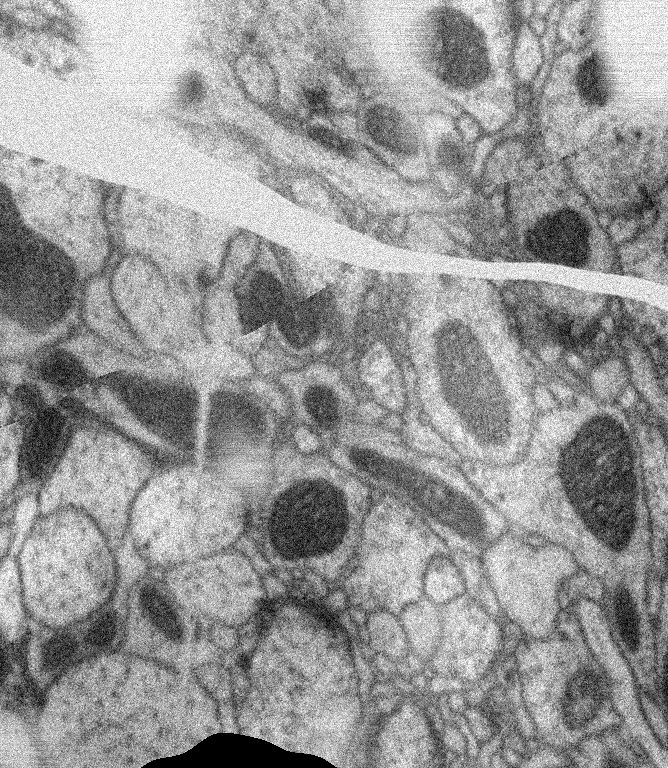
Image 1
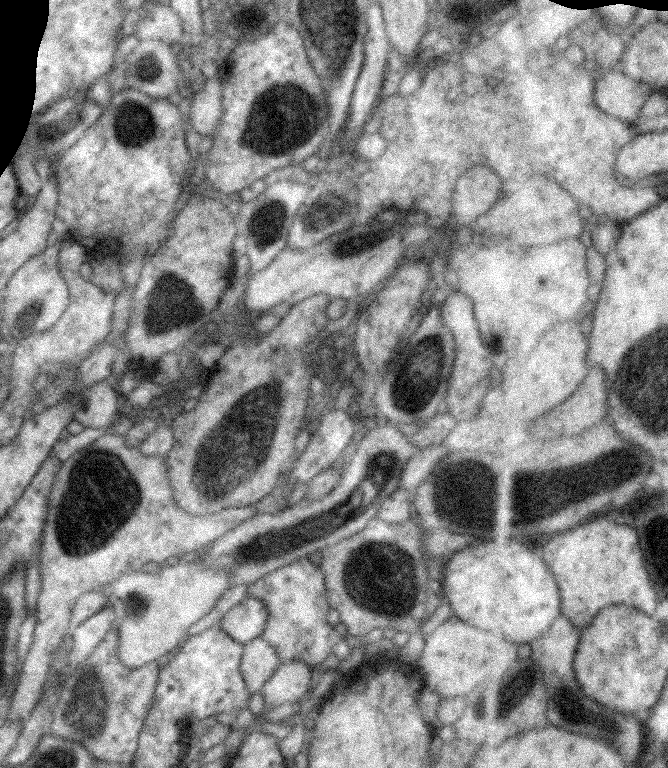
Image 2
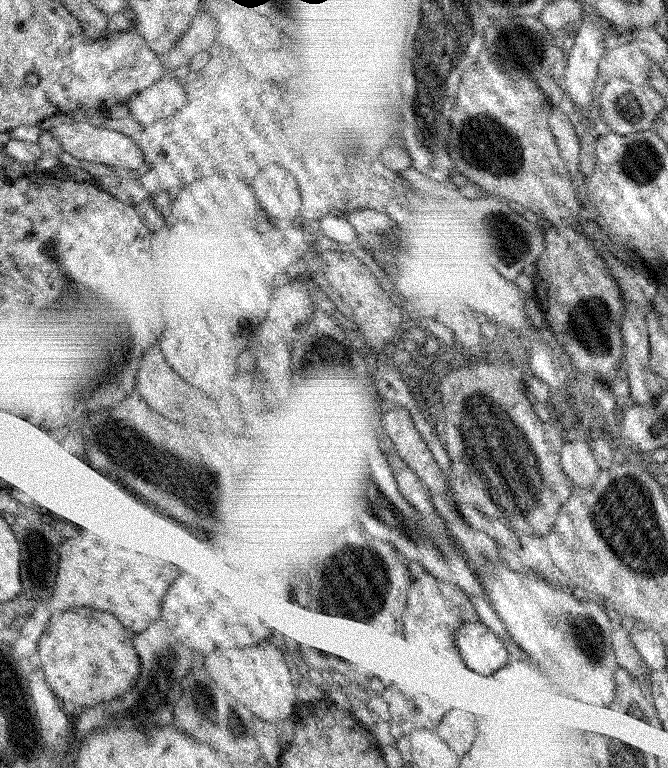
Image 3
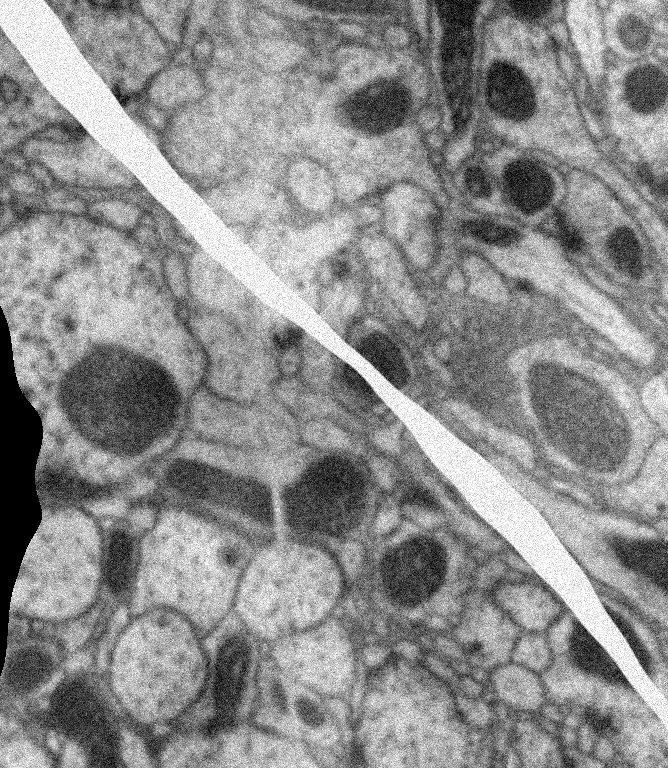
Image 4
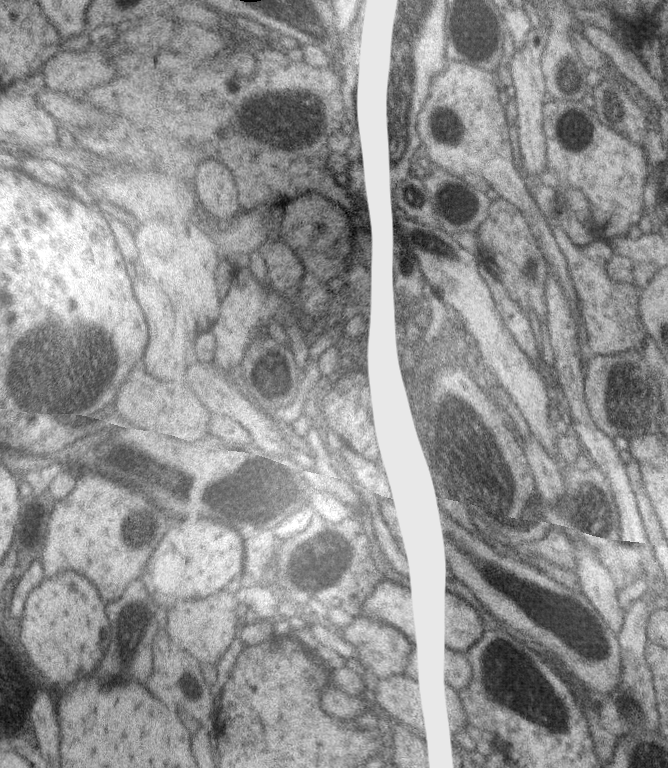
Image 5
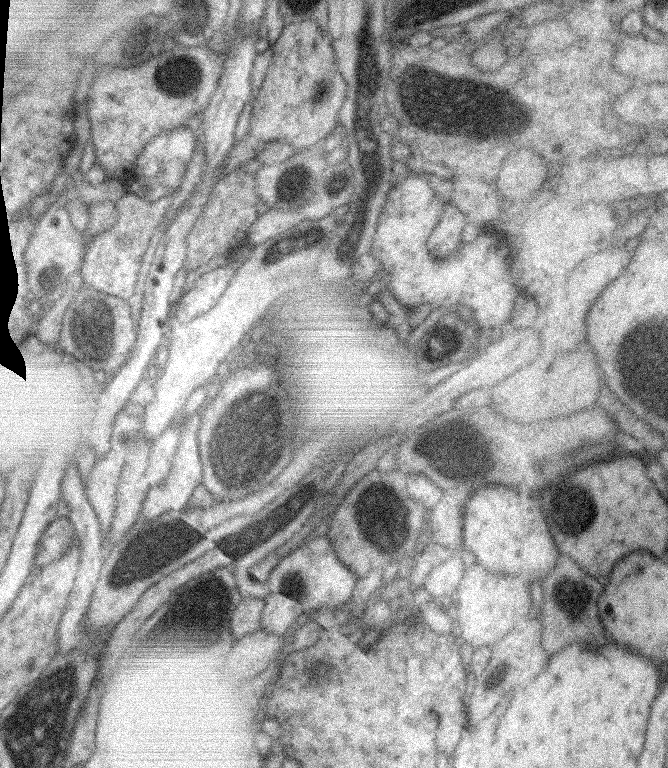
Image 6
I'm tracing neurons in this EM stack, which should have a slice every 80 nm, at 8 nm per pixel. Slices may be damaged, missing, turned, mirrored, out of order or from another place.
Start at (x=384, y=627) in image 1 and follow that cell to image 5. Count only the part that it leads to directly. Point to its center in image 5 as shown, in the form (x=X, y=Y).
(x=409, y=702)

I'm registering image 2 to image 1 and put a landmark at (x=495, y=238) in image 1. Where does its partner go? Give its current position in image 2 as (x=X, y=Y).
(x=241, y=312)

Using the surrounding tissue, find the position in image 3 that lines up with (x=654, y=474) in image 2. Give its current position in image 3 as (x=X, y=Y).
(x=65, y=435)

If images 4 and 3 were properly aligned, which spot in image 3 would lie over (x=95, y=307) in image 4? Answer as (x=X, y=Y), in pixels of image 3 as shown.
(x=86, y=259)

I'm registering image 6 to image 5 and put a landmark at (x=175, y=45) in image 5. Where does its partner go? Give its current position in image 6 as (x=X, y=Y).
(x=571, y=37)

